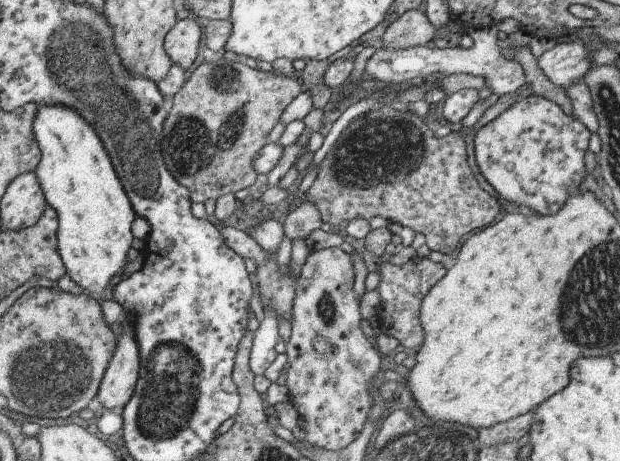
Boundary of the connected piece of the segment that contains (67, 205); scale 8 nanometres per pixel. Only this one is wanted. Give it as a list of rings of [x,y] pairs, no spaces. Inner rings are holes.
[[[37,104],[36,110],[32,130],[40,149],[40,162],[34,173],[43,190],[46,205],[56,211],[58,252],[66,273],[73,283],[83,289],[109,296],[128,263],[127,251],[134,238],[131,228],[137,215],[95,128],[75,108],[65,104]]]

